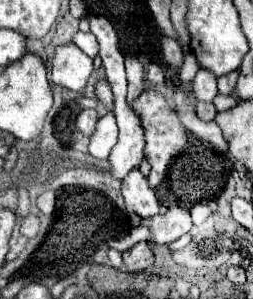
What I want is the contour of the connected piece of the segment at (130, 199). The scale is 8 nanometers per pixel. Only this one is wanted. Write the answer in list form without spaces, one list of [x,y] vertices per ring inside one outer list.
[[[139,169],[129,173],[129,177],[125,177],[121,185],[121,195],[125,199],[125,211],[129,215],[135,213],[139,217],[153,217],[159,213],[157,197]]]

